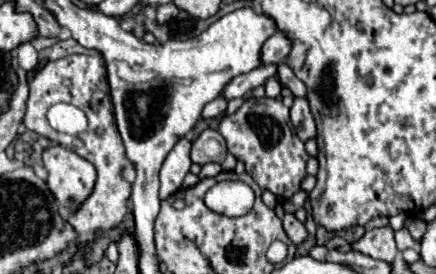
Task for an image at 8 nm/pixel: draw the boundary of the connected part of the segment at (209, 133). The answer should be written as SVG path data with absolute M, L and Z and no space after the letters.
M206 129L202 131L194 143L192 143L192 151L190 151L190 159L196 165L206 165L210 161L214 163L222 163L226 157L226 141L224 137L214 131L214 129Z

